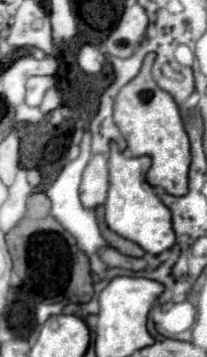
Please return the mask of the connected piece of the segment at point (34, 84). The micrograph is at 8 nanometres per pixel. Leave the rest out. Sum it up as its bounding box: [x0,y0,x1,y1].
[25,77,55,107]

